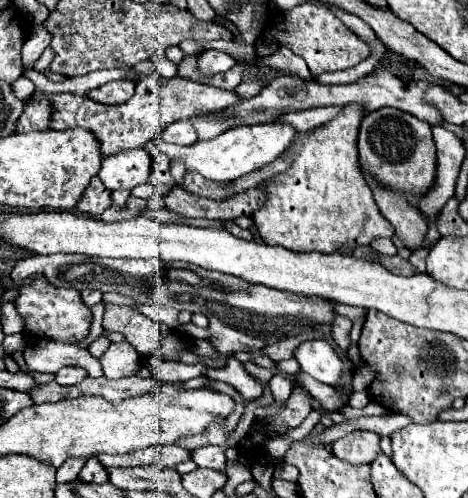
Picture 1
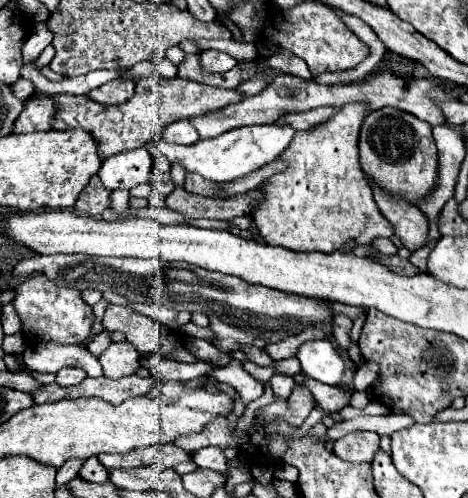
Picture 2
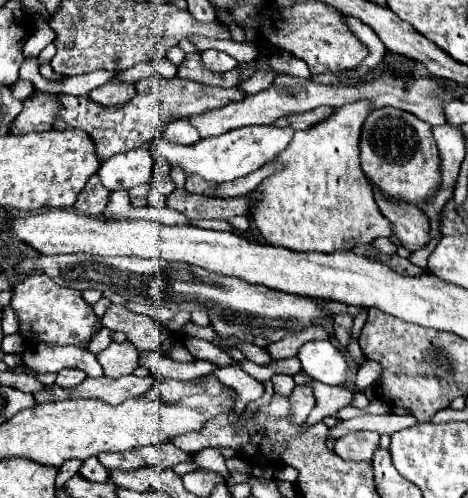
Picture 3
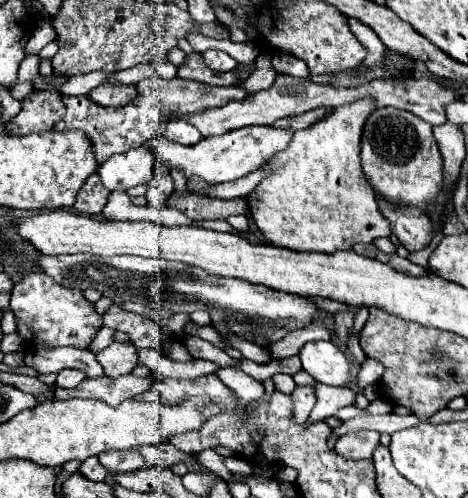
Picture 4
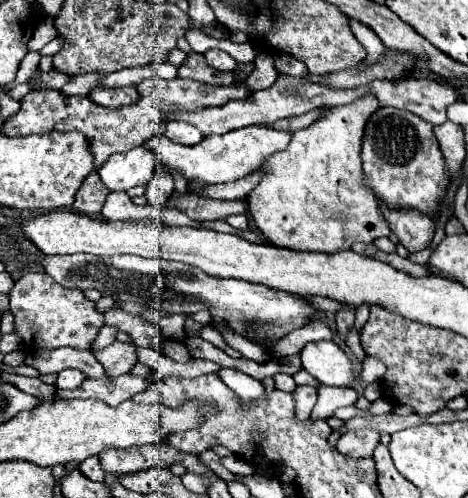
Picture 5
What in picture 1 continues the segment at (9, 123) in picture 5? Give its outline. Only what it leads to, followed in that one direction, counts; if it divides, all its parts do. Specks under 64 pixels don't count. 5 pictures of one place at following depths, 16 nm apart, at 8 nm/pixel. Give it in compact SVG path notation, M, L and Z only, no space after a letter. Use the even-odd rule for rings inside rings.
M26 100L24 112L16 124L16 132L34 132L34 130L50 130L50 116L54 104L50 100Z

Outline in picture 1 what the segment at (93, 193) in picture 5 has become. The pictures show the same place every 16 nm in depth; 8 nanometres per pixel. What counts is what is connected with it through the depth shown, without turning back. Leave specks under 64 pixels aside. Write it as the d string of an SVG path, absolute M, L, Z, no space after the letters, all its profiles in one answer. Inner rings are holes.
M94 176L84 196L80 198L80 204L76 204L76 210L80 214L100 216L108 206L110 206L110 192L104 188L104 184L100 184L100 178Z

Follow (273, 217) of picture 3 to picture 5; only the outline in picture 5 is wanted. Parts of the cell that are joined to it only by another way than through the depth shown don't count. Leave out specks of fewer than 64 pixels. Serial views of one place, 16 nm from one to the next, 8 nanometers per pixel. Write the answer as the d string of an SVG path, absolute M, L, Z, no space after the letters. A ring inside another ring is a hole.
M372 94L344 106L328 106L312 126L292 134L286 150L272 154L260 166L264 176L246 202L256 226L272 244L332 254L350 250L354 242L390 234L374 194L362 182L362 136L370 114L378 108Z

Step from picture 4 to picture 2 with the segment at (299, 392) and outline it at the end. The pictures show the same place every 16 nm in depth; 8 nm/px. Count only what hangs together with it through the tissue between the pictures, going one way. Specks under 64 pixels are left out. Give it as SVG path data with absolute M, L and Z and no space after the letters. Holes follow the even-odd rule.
M296 386L288 398L290 402L290 410L288 410L288 422L294 424L294 426L300 426L310 410L314 408L314 396L312 392L306 388L306 386Z

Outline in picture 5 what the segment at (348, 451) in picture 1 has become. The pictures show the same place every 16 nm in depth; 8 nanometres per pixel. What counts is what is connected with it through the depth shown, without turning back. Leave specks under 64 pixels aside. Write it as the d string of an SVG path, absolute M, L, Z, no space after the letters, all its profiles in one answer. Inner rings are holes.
M364 428L364 430L354 430L354 432L342 434L340 440L336 442L336 448L346 456L366 458L366 456L372 456L378 440L380 440L378 430Z

